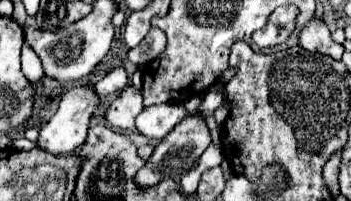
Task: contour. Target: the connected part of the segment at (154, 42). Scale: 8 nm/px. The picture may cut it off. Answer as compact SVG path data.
M151 27L149 35L145 37L145 41L142 41L135 48L129 50L129 61L135 63L135 65L141 65L141 63L149 63L153 59L157 59L163 49L165 49L167 43L166 35L161 29L155 29Z

